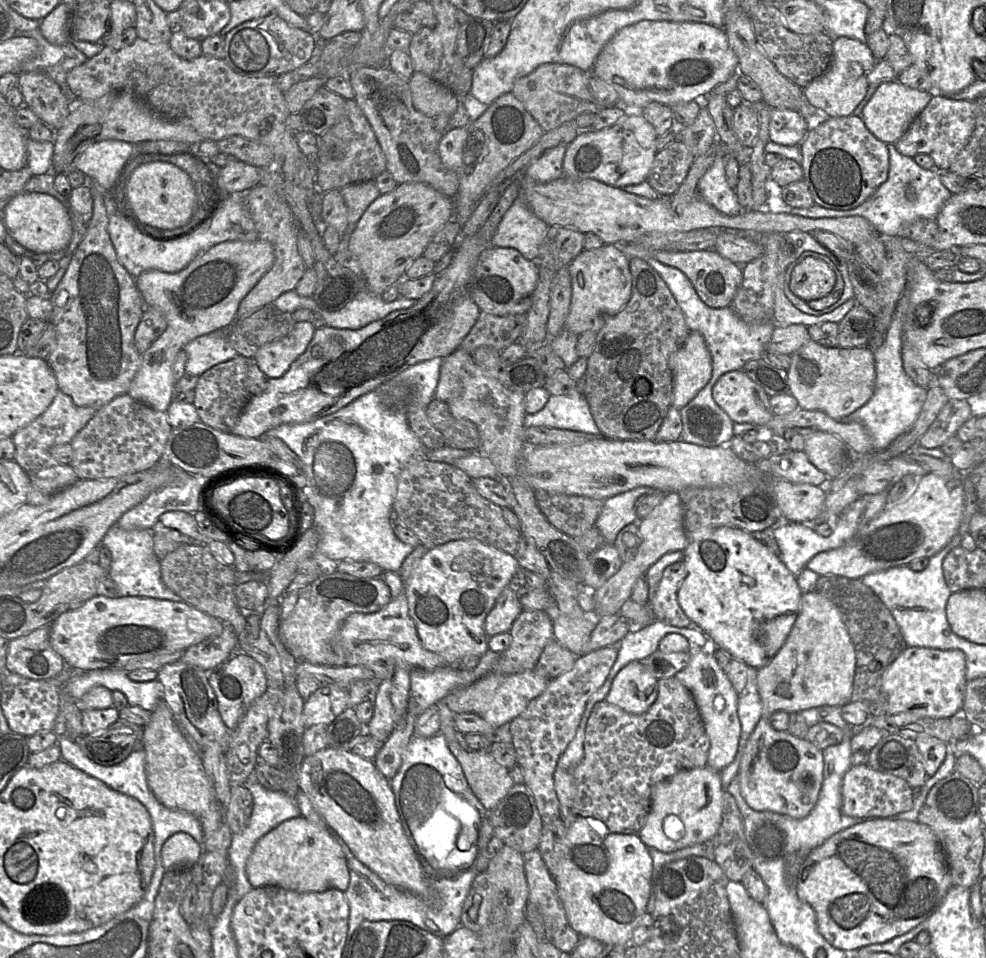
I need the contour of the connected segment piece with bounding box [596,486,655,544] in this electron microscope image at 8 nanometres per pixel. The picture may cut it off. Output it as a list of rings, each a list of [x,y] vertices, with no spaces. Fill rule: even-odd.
[[[636,487],[604,500],[596,527],[606,543],[612,544],[619,531],[632,522],[638,522],[635,506],[643,495],[653,493],[651,487]]]

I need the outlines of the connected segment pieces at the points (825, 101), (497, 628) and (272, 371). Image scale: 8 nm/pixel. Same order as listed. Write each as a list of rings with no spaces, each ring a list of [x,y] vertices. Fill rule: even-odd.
[[[844,36],[837,37],[833,42],[830,66],[803,88],[805,97],[811,105],[822,110],[828,117],[851,115],[867,92],[867,78],[876,62],[867,44]]]
[[[511,583],[498,597],[494,607],[484,622],[484,631],[488,637],[509,632],[513,622],[523,608],[517,599],[517,586]]]
[[[296,322],[284,337],[258,348],[254,357],[267,378],[280,378],[291,364],[304,353],[313,339],[315,326],[311,322]]]

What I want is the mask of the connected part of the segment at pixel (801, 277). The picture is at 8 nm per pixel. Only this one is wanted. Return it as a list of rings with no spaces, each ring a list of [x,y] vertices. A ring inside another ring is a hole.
[[[807,257],[792,270],[791,291],[806,303],[827,296],[835,284],[835,273],[821,259]]]

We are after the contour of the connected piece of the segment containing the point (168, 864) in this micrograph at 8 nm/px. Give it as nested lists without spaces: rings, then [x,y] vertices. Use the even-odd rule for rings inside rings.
[[[178,832],[170,836],[162,846],[162,864],[166,870],[193,867],[200,857],[201,845],[187,833]]]

